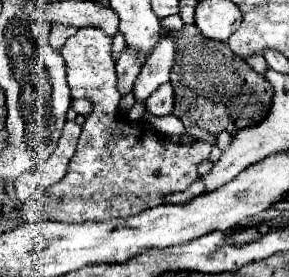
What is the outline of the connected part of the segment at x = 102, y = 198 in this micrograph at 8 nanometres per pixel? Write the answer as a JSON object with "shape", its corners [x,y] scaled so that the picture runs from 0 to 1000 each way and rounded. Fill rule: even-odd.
{"shape":[[[273,101],[260,130],[246,130],[211,173],[211,202],[225,217],[232,296],[246,318],[246,354],[301,354],[329,375],[329,397],[301,419],[287,448],[287,477],[266,520],[266,549],[239,592],[232,635],[170,686],[170,708],[190,722],[163,773],[176,801],[363,801],[363,787],[433,787],[453,773],[481,773],[509,751],[557,744],[571,708],[633,693],[668,650],[689,643],[682,599],[723,578],[730,520],[675,513],[668,527],[633,527],[619,513],[585,513],[564,484],[536,477],[502,440],[426,440],[412,426],[412,368],[419,339],[405,325],[405,267],[398,224],[384,209],[384,137],[356,123],[343,101]]]}

